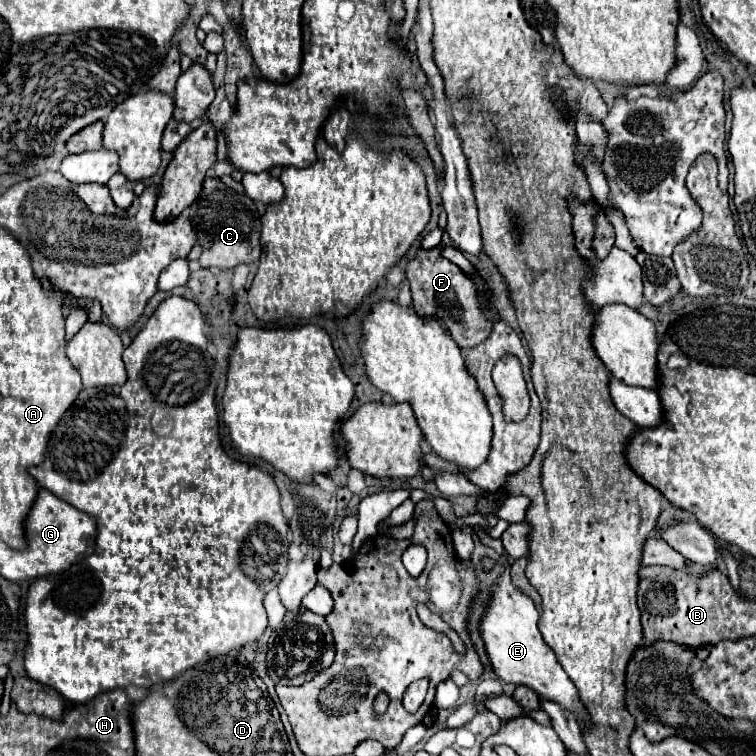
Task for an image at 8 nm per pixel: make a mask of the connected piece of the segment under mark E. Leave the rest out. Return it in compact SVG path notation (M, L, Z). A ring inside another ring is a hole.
M505 572L499 578L499 586L495 588L489 608L487 608L487 614L481 622L481 634L485 640L489 660L495 668L495 674L509 684L527 686L527 688L535 690L541 698L559 704L567 712L575 712L577 720L585 728L591 728L587 708L577 694L577 688L571 684L571 680L563 672L551 646L547 646L547 642L543 640L537 624L539 624L539 610L535 608L533 600L527 594L523 594L521 590L517 590L511 584L509 572Z

